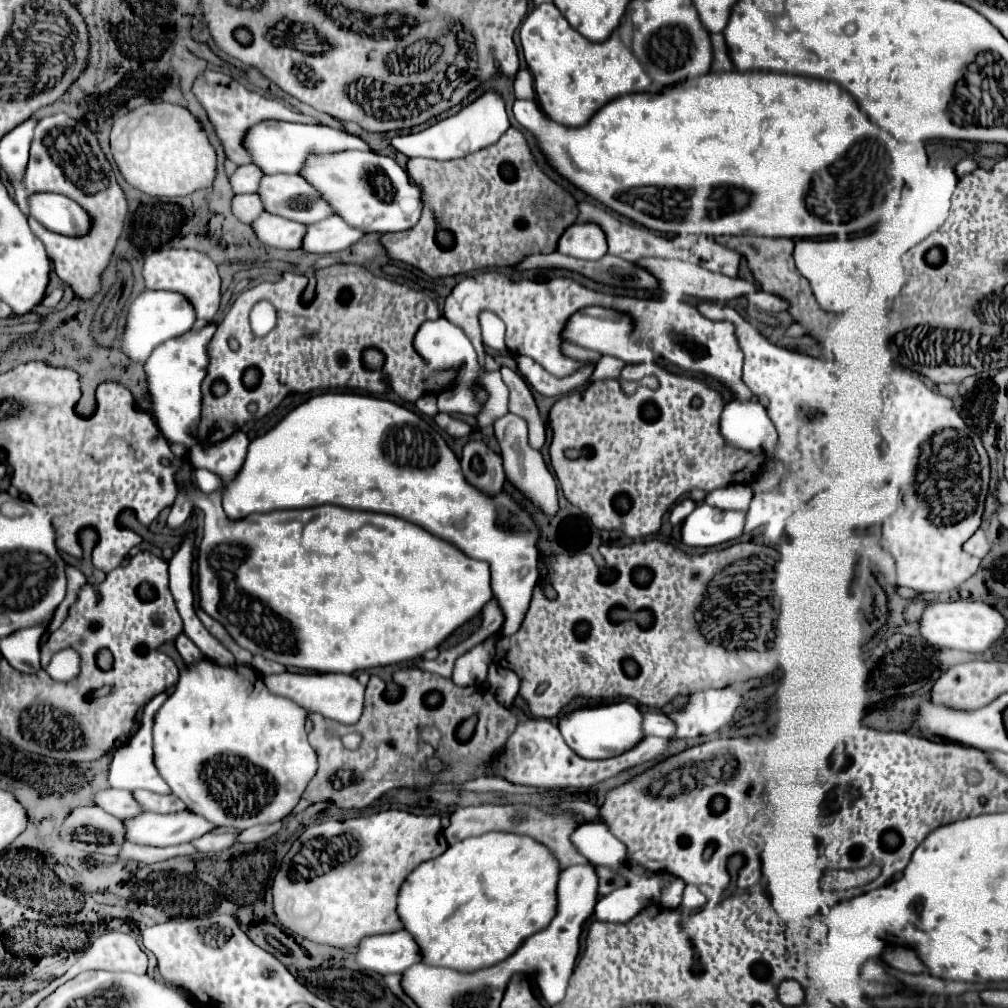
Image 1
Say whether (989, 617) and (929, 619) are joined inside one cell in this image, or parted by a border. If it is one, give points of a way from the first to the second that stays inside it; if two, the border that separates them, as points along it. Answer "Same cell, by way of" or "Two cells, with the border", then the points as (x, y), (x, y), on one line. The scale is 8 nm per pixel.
Same cell, by way of (960, 621)

